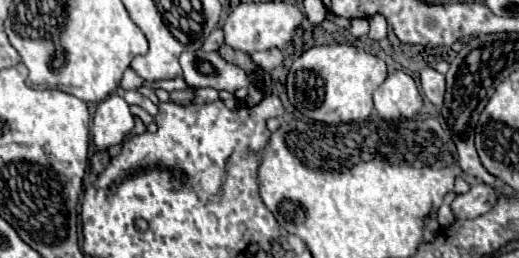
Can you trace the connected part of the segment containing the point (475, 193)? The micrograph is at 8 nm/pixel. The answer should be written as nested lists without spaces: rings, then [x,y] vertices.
[[[476,184],[470,188],[470,192],[460,194],[454,198],[454,202],[450,204],[452,214],[456,216],[456,220],[468,220],[468,218],[476,218],[486,214],[496,200],[496,192],[488,186],[488,184]]]

